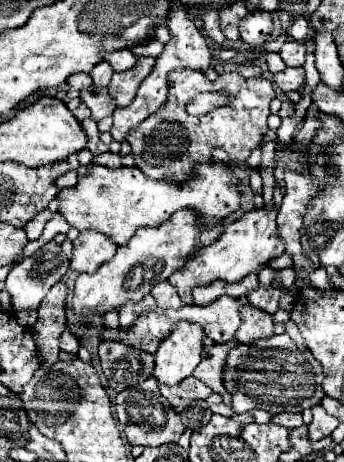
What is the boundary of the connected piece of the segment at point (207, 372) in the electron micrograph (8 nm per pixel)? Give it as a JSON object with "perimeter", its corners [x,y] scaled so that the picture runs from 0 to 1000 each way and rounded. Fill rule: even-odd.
{"perimeter":[[[686,734],[645,747],[616,747],[610,755],[599,755],[599,764],[587,768],[587,781],[564,799],[564,812],[581,825],[593,825],[605,838],[616,838],[628,851],[640,851],[651,872],[669,872],[669,851],[651,838],[651,781],[674,747],[692,747]]]}

